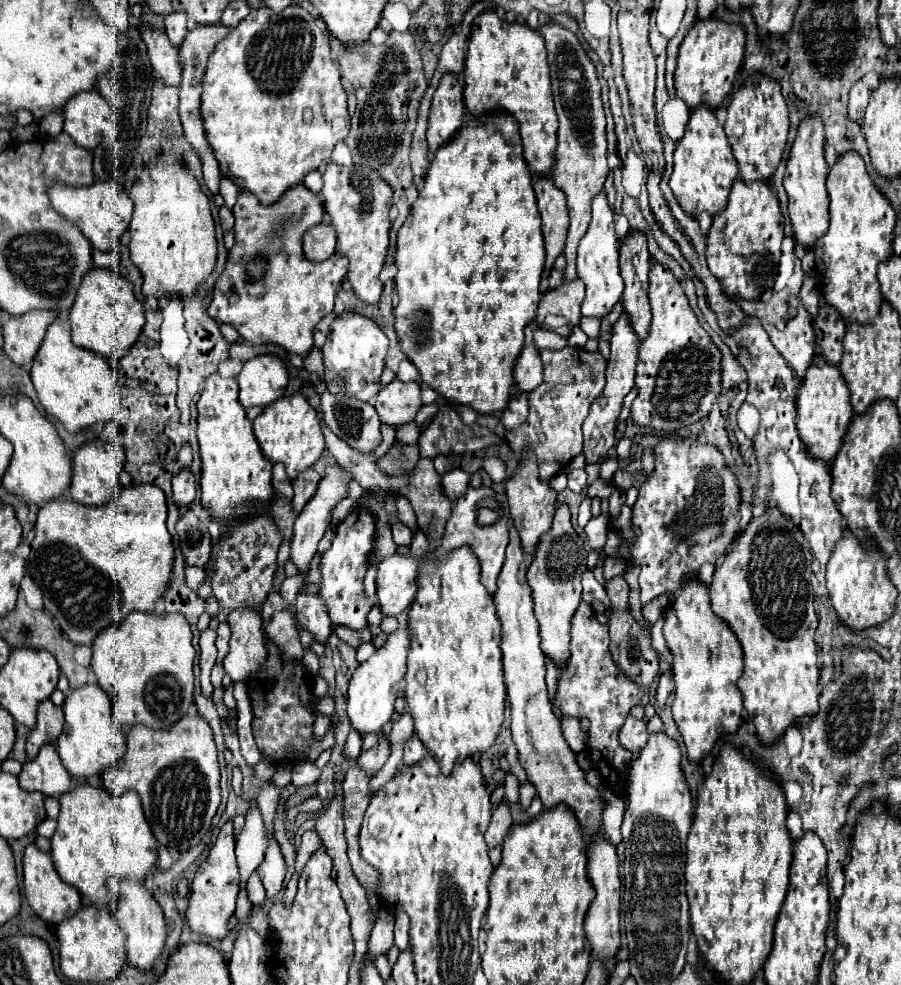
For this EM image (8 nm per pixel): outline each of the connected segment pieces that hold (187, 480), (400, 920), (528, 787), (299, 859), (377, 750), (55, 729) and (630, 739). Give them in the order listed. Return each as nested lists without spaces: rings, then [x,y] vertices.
[[[189,468],[173,476],[173,500],[181,510],[187,510],[197,496],[197,484]]]
[[[399,914],[395,920],[395,946],[403,952],[409,944],[409,918],[405,914]]]
[[[531,782],[521,784],[521,788],[519,788],[519,806],[521,806],[523,810],[527,810],[535,794],[537,794],[537,790],[535,790],[535,786],[533,786]]]
[[[307,830],[303,833],[297,856],[295,856],[295,872],[301,872],[305,862],[309,860],[309,854],[319,846],[319,836],[315,830]]]
[[[379,744],[371,750],[365,750],[359,754],[357,762],[359,762],[359,768],[363,768],[367,774],[375,774],[381,770],[381,766],[385,764],[385,760],[389,758],[391,750],[389,750],[389,744]]]
[[[43,700],[43,704],[39,704],[37,724],[27,738],[27,746],[25,746],[27,758],[33,760],[43,744],[55,744],[63,728],[65,728],[63,710],[55,706],[51,700]]]
[[[629,716],[619,732],[619,742],[623,744],[625,750],[635,754],[643,748],[643,744],[647,744],[647,736],[649,732],[645,728],[645,720],[635,720]]]

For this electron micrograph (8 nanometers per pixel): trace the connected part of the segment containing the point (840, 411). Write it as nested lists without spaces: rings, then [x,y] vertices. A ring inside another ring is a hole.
[[[817,354],[815,360],[811,362],[811,368],[807,368],[807,374],[799,386],[799,396],[797,396],[797,430],[807,450],[815,458],[831,462],[837,450],[841,448],[841,440],[847,432],[851,416],[853,408],[849,404],[849,388],[839,368],[835,364],[827,364],[827,360],[823,360],[821,354]]]

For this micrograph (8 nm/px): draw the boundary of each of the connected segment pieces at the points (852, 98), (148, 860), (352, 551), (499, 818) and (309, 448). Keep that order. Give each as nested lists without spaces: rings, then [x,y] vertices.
[[[857,80],[855,86],[851,88],[851,94],[849,94],[849,116],[853,120],[861,122],[867,102],[869,102],[869,88],[865,86],[863,80]]]
[[[77,782],[73,790],[59,796],[61,812],[57,830],[51,836],[51,858],[55,870],[67,884],[79,888],[93,902],[107,902],[105,880],[121,878],[143,880],[157,862],[157,842],[141,810],[137,792],[127,790],[121,796],[109,794],[105,788],[95,788],[87,782]]]
[[[355,508],[337,528],[331,548],[321,556],[319,574],[319,596],[325,600],[329,618],[333,624],[343,624],[347,628],[359,630],[367,628],[367,612],[371,610],[371,602],[363,594],[363,578],[369,566],[369,552],[373,550],[375,540],[375,518],[369,510]]]
[[[497,804],[497,808],[493,810],[493,816],[491,816],[491,822],[489,822],[489,828],[485,832],[485,842],[489,848],[493,846],[499,846],[505,838],[505,834],[509,832],[511,828],[511,812],[509,812],[509,806],[507,804]]]
[[[301,392],[279,398],[275,404],[267,406],[253,420],[253,432],[263,450],[263,456],[269,458],[273,464],[281,462],[287,470],[289,480],[295,480],[303,470],[311,468],[325,450],[325,438],[323,438],[323,432],[319,426],[317,412],[307,404],[307,400]]]

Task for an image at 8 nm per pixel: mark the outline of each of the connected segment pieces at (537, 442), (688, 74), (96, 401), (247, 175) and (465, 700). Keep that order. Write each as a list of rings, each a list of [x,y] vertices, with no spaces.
[[[565,346],[563,350],[543,350],[543,382],[529,394],[529,416],[519,426],[505,434],[505,440],[517,460],[525,452],[537,456],[541,480],[551,480],[567,468],[571,458],[581,454],[583,436],[581,424],[589,414],[589,406],[605,388],[605,368],[607,360],[599,352],[579,352],[577,348]]]
[[[715,16],[707,20],[699,18],[683,38],[683,44],[679,48],[675,68],[677,96],[689,108],[697,108],[699,104],[717,108],[733,88],[735,74],[741,68],[743,48],[745,48],[743,24],[727,24]]]
[[[55,318],[47,328],[31,366],[31,380],[45,412],[61,420],[67,432],[79,432],[97,422],[125,422],[125,392],[129,390],[119,384],[117,374],[103,356],[73,344],[69,320]]]
[[[297,4],[287,6],[279,14],[263,6],[251,10],[209,56],[201,94],[201,118],[207,140],[215,152],[221,174],[235,178],[233,182],[241,190],[253,192],[261,204],[273,204],[287,188],[301,184],[311,170],[317,170],[323,162],[327,164],[333,146],[349,132],[351,118],[341,86],[339,64],[323,32],[325,26]]]
[[[467,546],[447,552],[443,562],[431,554],[425,554],[417,578],[419,592],[407,610],[407,630],[411,644],[407,652],[405,698],[415,720],[415,734],[433,752],[435,760],[439,760],[443,774],[451,774],[453,766],[457,766],[467,756],[485,752],[495,742],[503,722],[505,684],[501,664],[503,654],[499,652],[501,624],[495,614],[493,600],[479,580],[479,574],[479,558]]]

